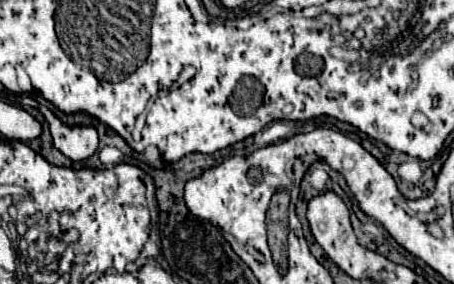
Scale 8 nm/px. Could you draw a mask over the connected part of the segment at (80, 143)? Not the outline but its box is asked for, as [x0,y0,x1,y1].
[26,97,99,162]

